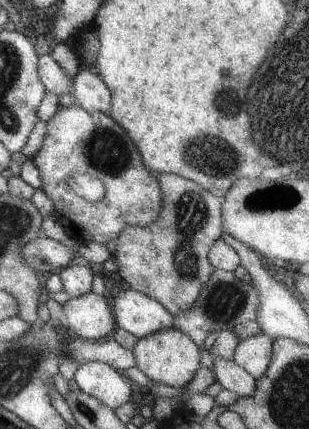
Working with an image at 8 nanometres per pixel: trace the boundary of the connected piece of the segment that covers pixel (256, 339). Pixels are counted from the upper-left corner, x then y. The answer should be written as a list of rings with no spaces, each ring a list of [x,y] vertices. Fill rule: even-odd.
[[[265,334],[241,339],[234,354],[235,363],[244,367],[255,379],[263,377],[271,365],[273,340]]]

